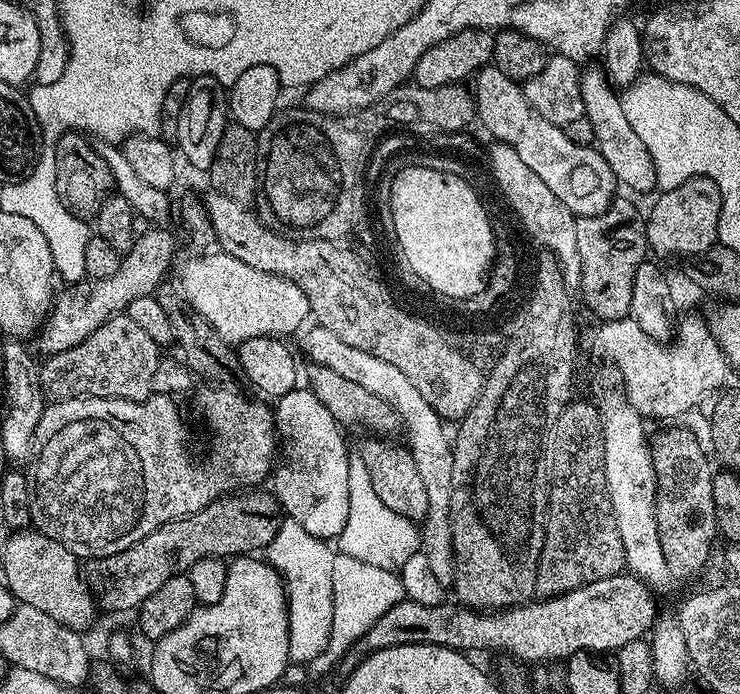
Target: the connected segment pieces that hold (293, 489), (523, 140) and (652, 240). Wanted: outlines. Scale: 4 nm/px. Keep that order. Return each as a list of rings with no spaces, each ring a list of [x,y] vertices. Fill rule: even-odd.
[[[297,386],[288,395],[279,397],[275,405],[276,435],[278,444],[278,463],[270,473],[270,491],[280,502],[281,509],[286,510],[287,519],[298,522],[306,534],[314,534],[319,540],[335,541],[342,534],[346,522],[350,518],[350,470],[346,466],[344,452],[345,429],[336,423],[334,414],[326,410],[313,396],[312,389]]]
[[[489,66],[481,68],[476,73],[474,83],[476,83],[474,99],[479,123],[484,123],[484,128],[493,136],[491,138],[493,141],[513,148],[518,158],[522,158],[522,162],[526,162],[526,166],[530,166],[530,170],[538,174],[538,178],[542,178],[546,186],[550,186],[550,191],[558,198],[558,202],[565,204],[573,216],[579,218],[602,214],[610,207],[612,201],[617,199],[616,175],[610,170],[610,166],[606,166],[606,158],[602,158],[602,154],[596,151],[595,147],[574,142],[561,125],[551,124],[546,118],[542,118],[542,114],[535,112],[528,105],[523,87],[517,81],[506,78],[506,74],[502,74],[502,70],[498,70],[495,66]]]
[[[696,176],[672,192],[657,195],[656,209],[647,213],[648,247],[660,256],[691,258],[717,243],[720,191],[709,176]]]

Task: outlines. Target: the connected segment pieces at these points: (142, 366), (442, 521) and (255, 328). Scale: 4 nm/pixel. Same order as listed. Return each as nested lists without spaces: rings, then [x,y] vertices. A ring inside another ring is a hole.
[[[126,314],[111,316],[86,342],[78,342],[57,356],[47,357],[40,368],[40,388],[49,401],[75,396],[105,396],[119,400],[147,400],[153,395],[154,370],[162,359],[161,345],[148,337]]]
[[[319,326],[310,328],[299,337],[301,350],[309,356],[307,359],[318,366],[326,366],[326,370],[334,370],[334,374],[342,374],[350,382],[358,382],[358,386],[366,386],[370,394],[378,394],[382,402],[386,402],[396,411],[403,431],[408,431],[406,448],[412,453],[414,466],[418,466],[422,486],[426,486],[426,514],[420,528],[420,546],[430,561],[438,582],[442,582],[445,586],[451,585],[456,573],[456,559],[452,556],[450,518],[453,441],[449,433],[448,436],[444,433],[445,421],[441,420],[440,415],[432,409],[430,402],[422,398],[422,392],[416,389],[414,382],[410,382],[410,378],[406,378],[406,374],[398,370],[398,366],[374,354],[366,354],[366,350],[358,350],[358,346],[350,346],[350,342],[342,342],[342,338],[338,338],[338,334],[333,334],[331,330]]]
[[[212,250],[184,265],[184,273],[178,279],[184,299],[233,346],[259,336],[284,338],[287,332],[299,333],[305,327],[304,319],[309,319],[306,294],[294,282],[278,274],[254,270],[254,266],[238,262],[229,252]]]

